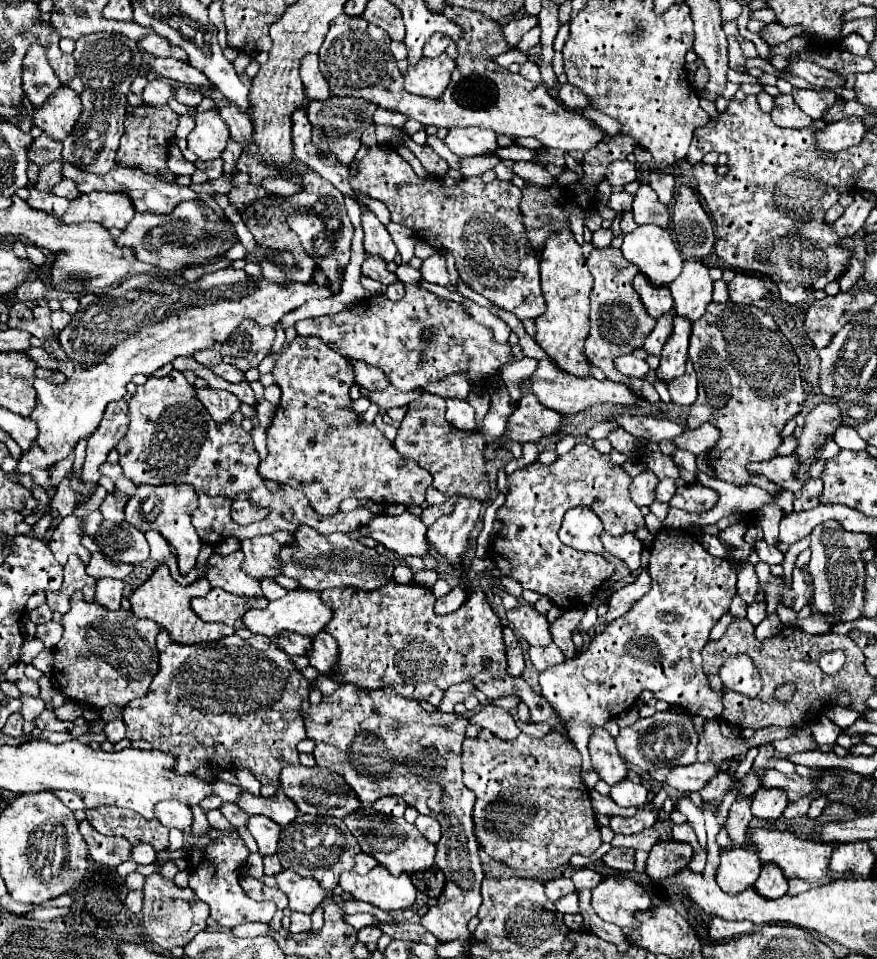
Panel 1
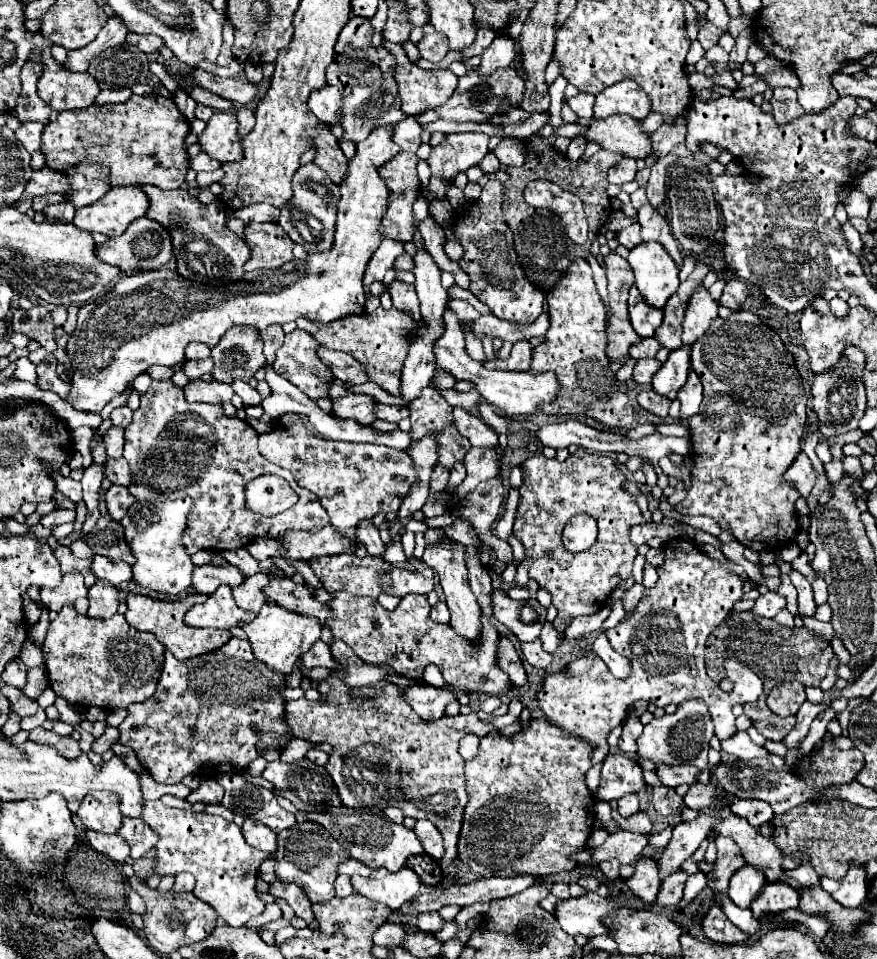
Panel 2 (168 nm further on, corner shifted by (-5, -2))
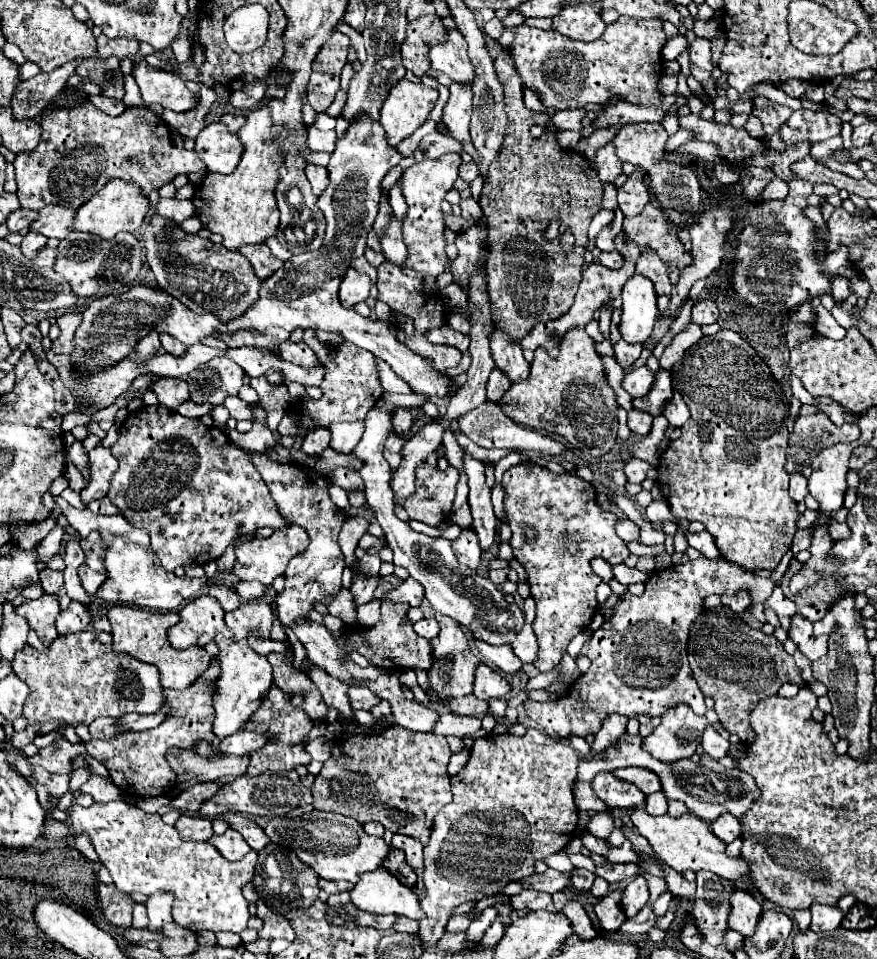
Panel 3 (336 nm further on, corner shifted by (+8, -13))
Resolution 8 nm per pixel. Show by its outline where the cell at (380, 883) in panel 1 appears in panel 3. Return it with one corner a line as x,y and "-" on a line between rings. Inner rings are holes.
377,869
363,873
359,883
349,891
351,903
373,915
405,915
409,919
421,919
423,911
419,907
419,897
413,889
405,887
387,869

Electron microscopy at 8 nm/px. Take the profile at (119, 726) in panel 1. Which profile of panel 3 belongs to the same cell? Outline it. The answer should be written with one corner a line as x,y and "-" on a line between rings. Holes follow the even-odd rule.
79,767
71,773
71,783
69,783
69,789
71,791
77,791
83,783
87,783
91,777
91,767

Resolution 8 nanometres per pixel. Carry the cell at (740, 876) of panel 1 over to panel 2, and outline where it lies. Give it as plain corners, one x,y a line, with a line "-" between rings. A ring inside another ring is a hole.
742,866
740,872
736,872
736,876
732,876
730,880
730,888
728,888
730,900
738,908
750,908
752,900
760,894
764,884
766,880
764,876
760,876
760,872
756,872
756,868

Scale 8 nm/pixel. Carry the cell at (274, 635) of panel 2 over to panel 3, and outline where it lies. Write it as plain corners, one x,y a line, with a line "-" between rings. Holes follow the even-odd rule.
219,635
219,639
215,639
215,643
219,645
221,677
215,683
219,695
215,697
215,727
213,727
213,731
219,739
225,739
227,735
233,735
239,729
239,725
243,721
247,721
259,709
263,695
267,695
267,691
273,685
273,677
271,677
273,667
265,655
259,655
257,651
253,651
249,647
247,639
235,641
235,639
225,639
223,635

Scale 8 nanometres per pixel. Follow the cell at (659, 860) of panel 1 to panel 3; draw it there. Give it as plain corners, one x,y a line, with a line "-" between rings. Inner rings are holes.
623,889
611,891
607,897
603,897
595,905
595,913
599,917
599,927
605,931
617,931
627,917
623,917
623,909
619,907
619,895
623,895

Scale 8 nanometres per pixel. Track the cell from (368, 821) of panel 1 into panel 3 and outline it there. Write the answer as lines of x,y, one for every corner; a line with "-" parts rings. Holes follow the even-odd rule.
311,811
297,817
275,817
265,823
265,831
273,843
293,849
299,859
329,881
345,879
357,883
361,873
379,869
389,855
389,845
383,837
367,835
361,823
345,815
319,815
319,811

